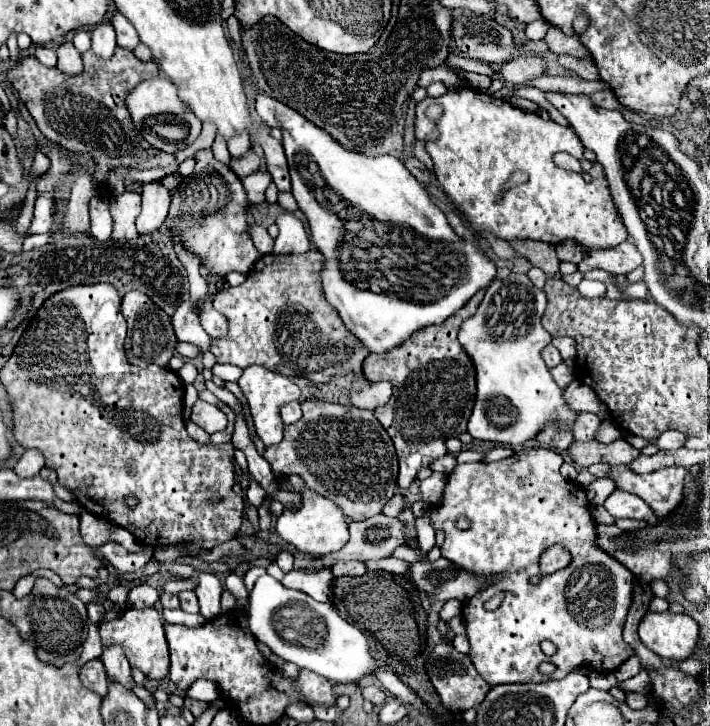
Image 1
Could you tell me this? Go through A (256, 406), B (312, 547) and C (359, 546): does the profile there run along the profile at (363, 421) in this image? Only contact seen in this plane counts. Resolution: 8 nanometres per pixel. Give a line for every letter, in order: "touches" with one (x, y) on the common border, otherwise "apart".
A: touches (281, 438)
B: touches (331, 501)
C: touches (365, 519)

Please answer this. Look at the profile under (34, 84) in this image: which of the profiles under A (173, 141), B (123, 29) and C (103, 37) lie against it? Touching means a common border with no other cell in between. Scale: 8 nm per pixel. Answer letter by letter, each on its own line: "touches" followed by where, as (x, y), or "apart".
A: touches (133, 122)
B: touches (126, 48)
C: touches (100, 57)

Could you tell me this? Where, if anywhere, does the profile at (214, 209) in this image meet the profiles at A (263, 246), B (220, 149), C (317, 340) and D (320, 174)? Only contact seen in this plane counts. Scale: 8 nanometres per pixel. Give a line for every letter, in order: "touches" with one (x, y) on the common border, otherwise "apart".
A: touches (252, 241)
B: touches (217, 158)
C: touches (253, 266)
D: apart

